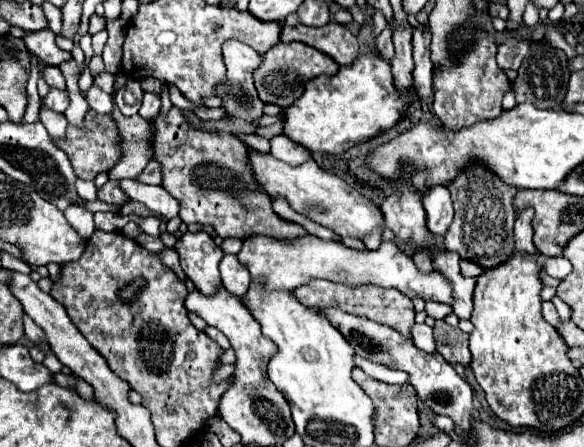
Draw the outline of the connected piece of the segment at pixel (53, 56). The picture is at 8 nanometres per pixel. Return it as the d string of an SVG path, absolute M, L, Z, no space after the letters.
M49 27L39 29L39 31L27 31L27 33L23 35L23 41L25 41L27 49L29 49L37 59L41 59L41 61L47 63L47 65L59 67L61 63L73 59L69 51L63 51L63 49L57 47L57 43L55 43L55 33L53 33Z

